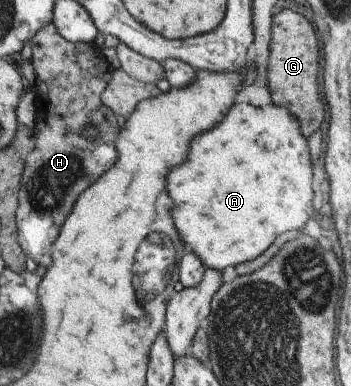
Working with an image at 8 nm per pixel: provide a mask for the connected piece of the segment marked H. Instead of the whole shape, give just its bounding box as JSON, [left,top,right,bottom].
[17,22,121,268]

